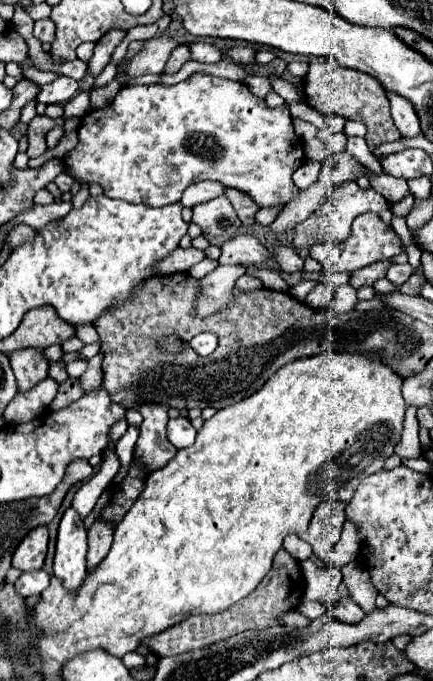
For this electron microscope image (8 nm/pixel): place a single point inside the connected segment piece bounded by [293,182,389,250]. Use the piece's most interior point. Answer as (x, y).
(332, 222)

